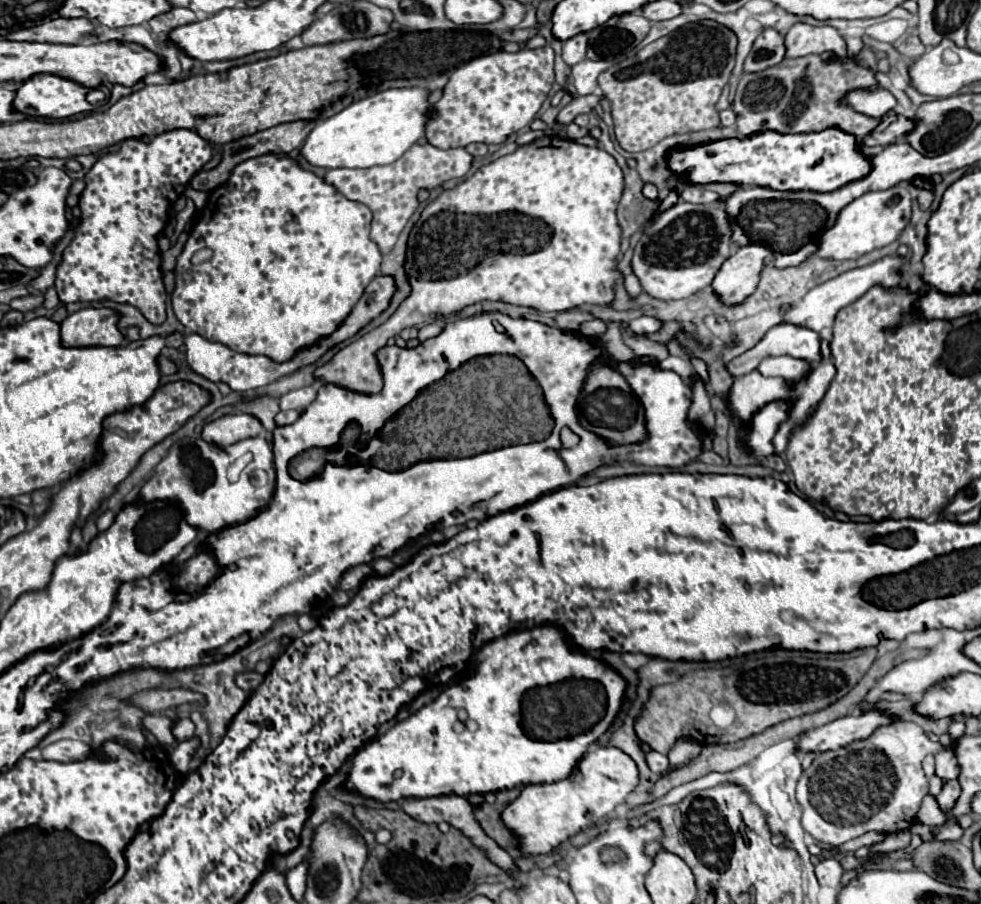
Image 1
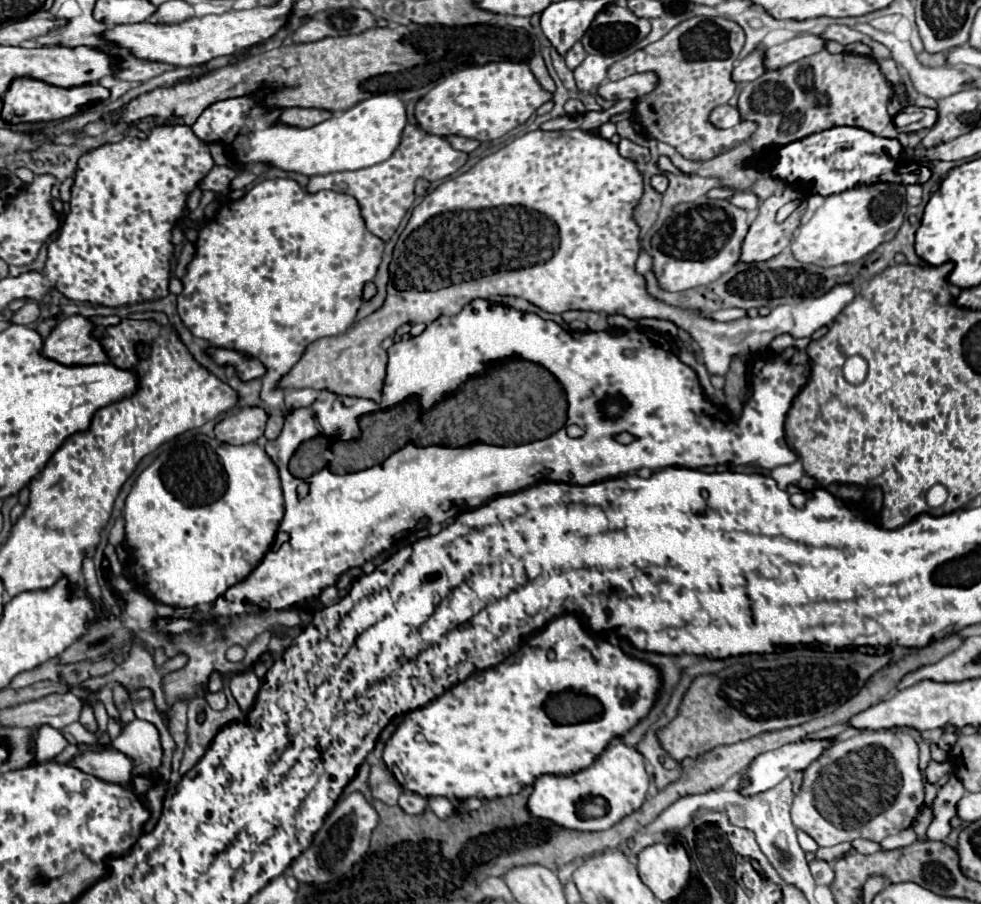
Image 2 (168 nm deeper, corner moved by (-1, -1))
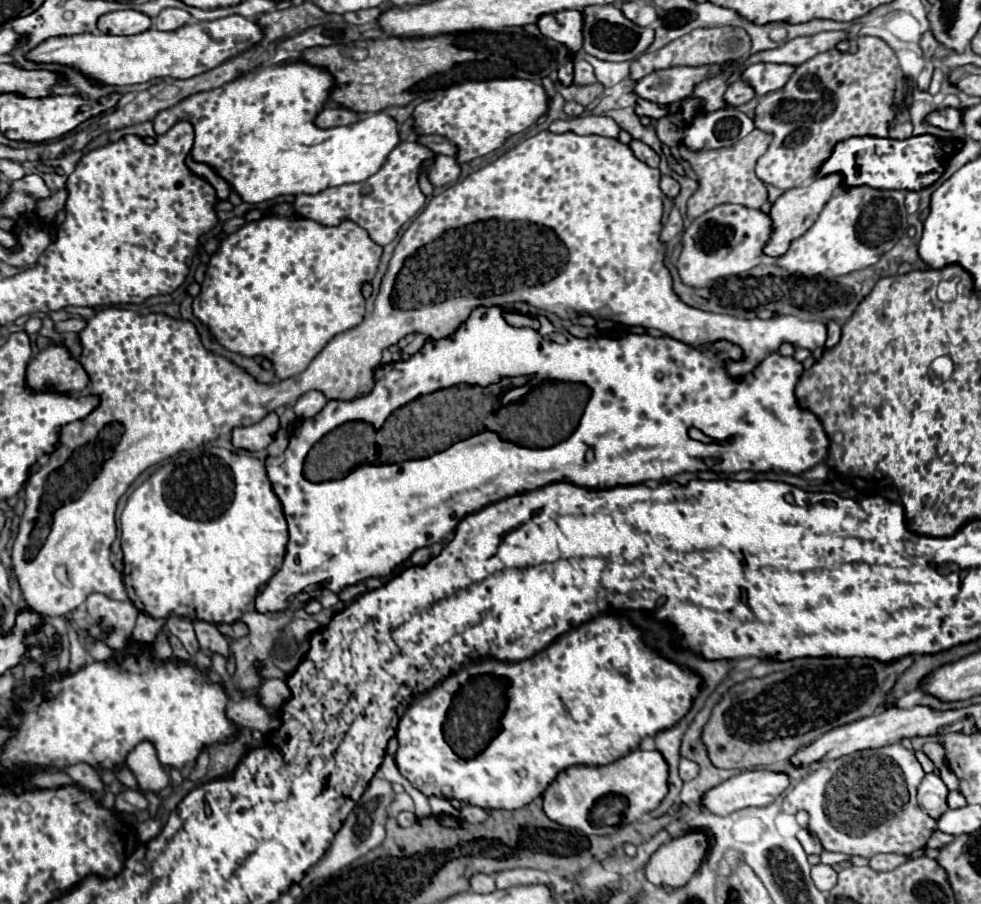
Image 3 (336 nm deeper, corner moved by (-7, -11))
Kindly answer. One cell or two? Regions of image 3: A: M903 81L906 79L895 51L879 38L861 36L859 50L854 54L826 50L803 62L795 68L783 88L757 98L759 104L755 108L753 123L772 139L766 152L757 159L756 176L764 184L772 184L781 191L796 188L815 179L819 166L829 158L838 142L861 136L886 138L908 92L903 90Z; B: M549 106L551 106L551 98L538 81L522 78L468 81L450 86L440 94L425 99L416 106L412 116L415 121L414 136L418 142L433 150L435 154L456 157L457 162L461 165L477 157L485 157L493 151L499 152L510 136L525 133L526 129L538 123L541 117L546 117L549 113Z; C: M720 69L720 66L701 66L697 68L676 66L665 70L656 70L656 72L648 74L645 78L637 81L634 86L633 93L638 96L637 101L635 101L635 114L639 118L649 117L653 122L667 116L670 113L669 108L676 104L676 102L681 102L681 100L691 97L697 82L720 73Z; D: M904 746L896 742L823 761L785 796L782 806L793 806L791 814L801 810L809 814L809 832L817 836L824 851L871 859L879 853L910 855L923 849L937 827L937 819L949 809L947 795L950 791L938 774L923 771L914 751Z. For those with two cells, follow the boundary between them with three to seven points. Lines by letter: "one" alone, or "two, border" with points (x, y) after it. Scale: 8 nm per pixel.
A: one
B: two, border (415, 137), (424, 134), (442, 135), (456, 145), (456, 156)
C: two, border (638, 98), (644, 97), (668, 108)
D: two, border (926, 773), (917, 786), (915, 797), (917, 804), (935, 821)

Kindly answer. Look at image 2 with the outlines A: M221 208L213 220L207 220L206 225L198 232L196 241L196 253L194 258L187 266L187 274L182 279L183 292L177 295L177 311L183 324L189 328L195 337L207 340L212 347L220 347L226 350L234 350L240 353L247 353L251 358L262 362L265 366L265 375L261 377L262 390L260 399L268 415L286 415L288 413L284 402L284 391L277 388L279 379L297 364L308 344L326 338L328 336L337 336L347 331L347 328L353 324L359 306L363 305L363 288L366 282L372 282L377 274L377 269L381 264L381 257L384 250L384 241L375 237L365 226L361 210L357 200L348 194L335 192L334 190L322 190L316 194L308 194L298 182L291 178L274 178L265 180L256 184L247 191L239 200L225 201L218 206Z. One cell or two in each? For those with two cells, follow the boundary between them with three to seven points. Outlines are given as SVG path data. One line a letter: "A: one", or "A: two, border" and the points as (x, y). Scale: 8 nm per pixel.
A: one

